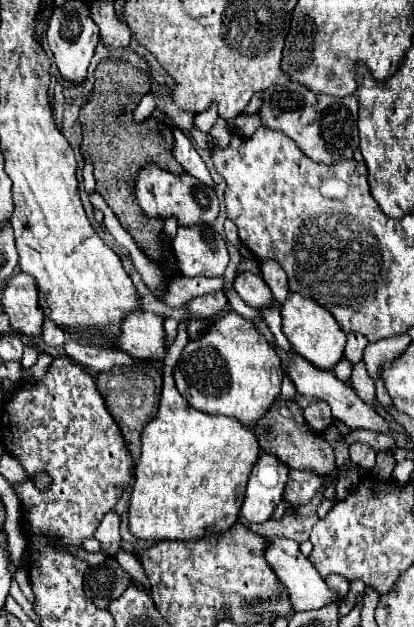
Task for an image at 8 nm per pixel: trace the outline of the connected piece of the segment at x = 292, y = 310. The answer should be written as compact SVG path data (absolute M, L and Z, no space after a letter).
M289 294L287 300L281 304L281 316L283 316L283 334L287 336L291 348L303 356L307 362L321 370L331 370L341 358L343 348L347 342L345 332L341 332L339 324L333 320L331 312L321 308L315 300L301 298L297 294Z

